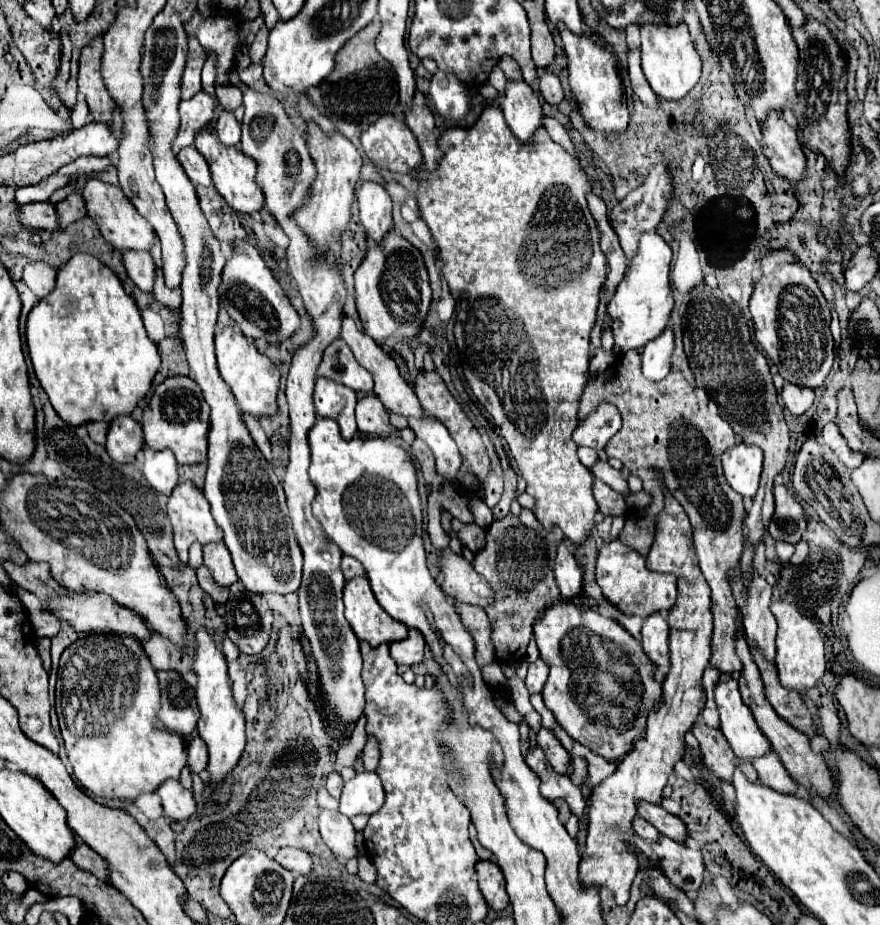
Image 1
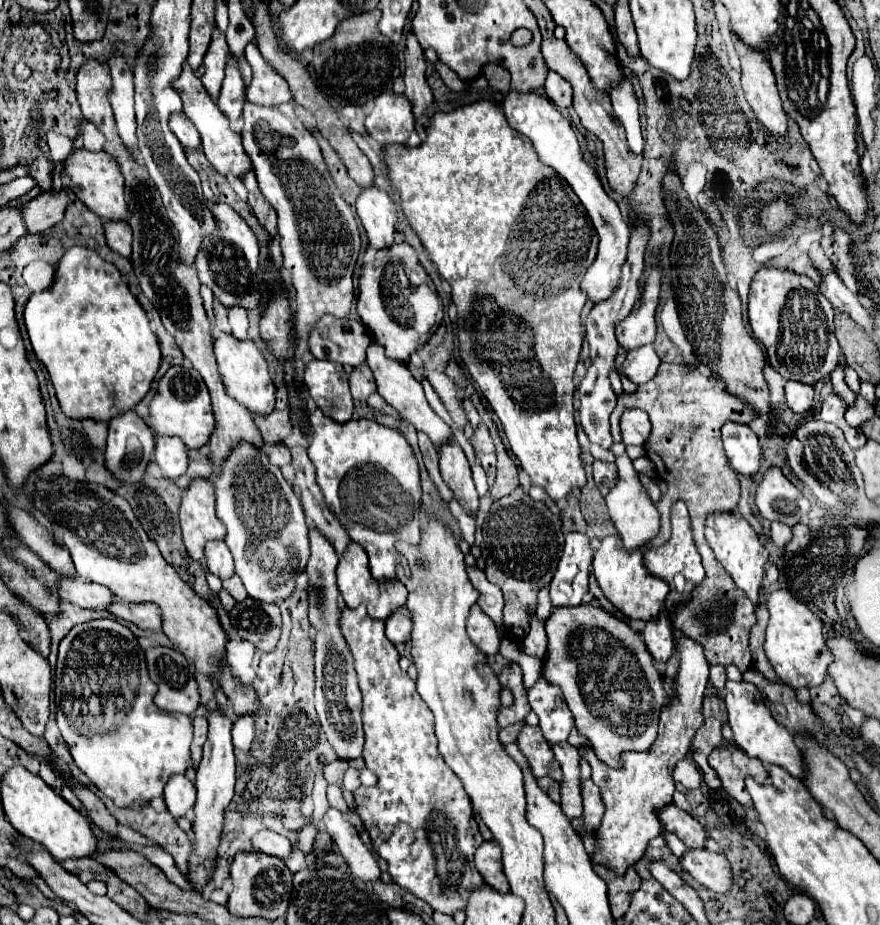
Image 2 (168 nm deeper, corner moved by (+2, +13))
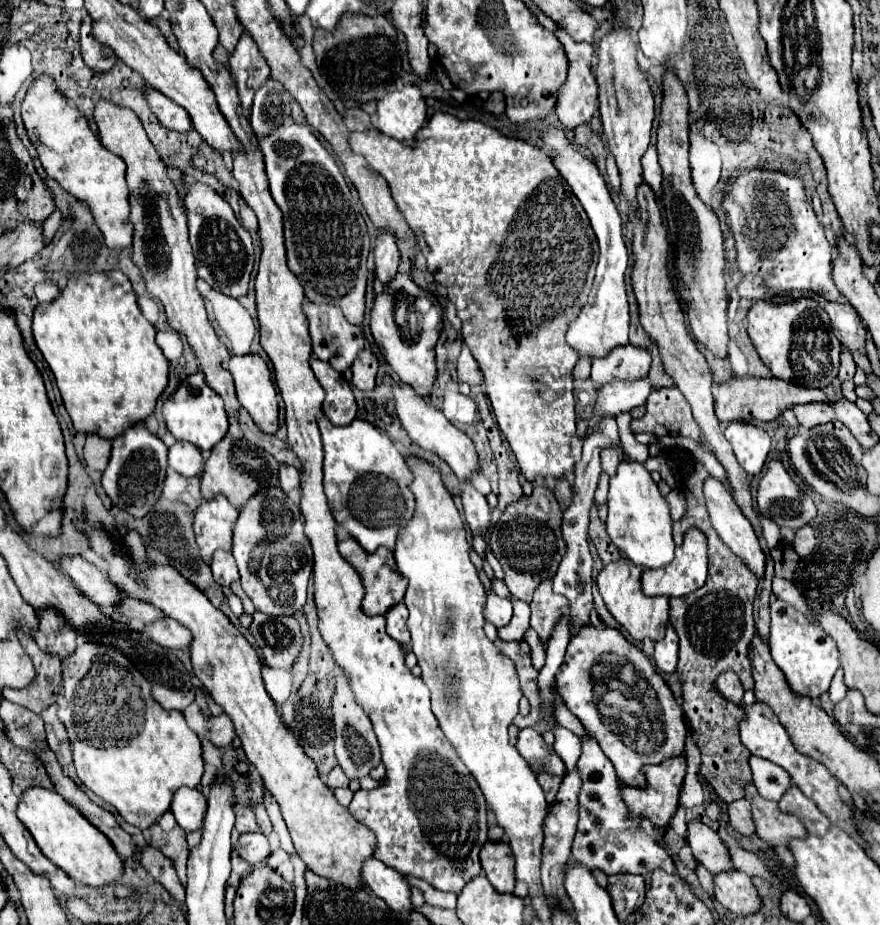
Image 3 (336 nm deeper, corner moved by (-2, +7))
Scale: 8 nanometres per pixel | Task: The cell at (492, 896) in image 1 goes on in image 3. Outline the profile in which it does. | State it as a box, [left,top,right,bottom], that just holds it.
[480,843,514,893]

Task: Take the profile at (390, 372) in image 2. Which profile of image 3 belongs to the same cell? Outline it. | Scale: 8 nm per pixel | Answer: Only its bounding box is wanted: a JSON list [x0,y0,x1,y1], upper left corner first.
[392,383,478,481]

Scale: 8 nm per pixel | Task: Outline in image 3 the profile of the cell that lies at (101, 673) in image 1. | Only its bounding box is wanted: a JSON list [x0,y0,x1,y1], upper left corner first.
[56,643,206,831]

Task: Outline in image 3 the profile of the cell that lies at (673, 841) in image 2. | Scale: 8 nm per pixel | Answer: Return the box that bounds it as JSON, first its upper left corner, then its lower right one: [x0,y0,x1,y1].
[696,863,712,895]

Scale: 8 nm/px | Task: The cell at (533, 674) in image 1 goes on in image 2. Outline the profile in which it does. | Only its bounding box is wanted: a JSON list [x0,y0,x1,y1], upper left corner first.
[524,611,548,659]

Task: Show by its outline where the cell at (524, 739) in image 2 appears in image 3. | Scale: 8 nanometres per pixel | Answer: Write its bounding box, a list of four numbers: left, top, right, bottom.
[516,729,566,777]

